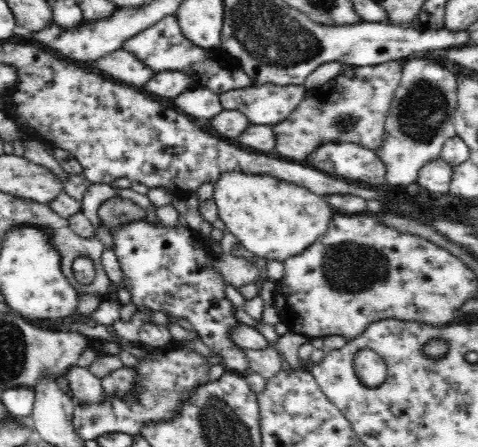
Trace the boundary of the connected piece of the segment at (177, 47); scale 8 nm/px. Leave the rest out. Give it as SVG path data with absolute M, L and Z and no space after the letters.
M166 16L160 22L156 22L154 26L135 34L123 44L122 49L136 54L136 58L140 58L140 61L156 72L160 72L160 70L182 70L182 72L190 74L192 82L200 82L200 86L206 86L216 94L253 86L249 74L241 69L230 54L222 50L220 46L214 49L203 49L196 46L188 37L184 36L178 20L174 16Z

